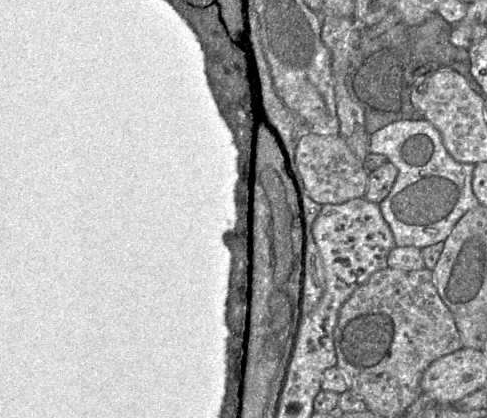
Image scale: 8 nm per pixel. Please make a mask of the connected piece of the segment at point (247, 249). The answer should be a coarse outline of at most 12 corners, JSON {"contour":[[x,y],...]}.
{"contour":[[255,165],[239,185],[232,255],[226,324],[250,337]]}

